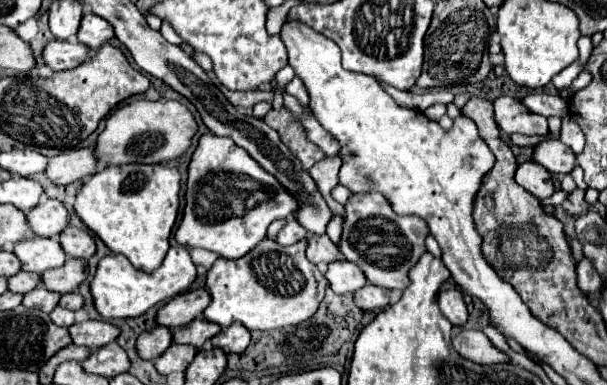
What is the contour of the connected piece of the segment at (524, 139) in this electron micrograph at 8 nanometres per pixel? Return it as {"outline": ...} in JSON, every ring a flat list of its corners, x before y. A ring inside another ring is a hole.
{"outline":[[512,134,510,136,512,144,516,144,516,146,536,146,544,138,548,138,548,134,546,136,524,136,524,134]]}

